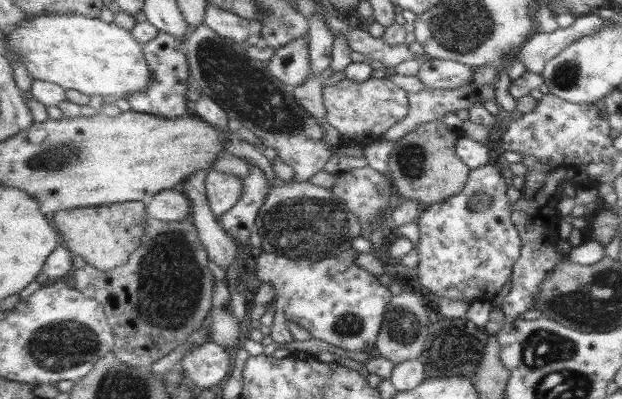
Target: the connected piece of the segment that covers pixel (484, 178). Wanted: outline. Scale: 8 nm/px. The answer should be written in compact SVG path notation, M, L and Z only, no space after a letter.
M495 165L472 169L468 183L461 193L446 199L443 203L432 204L420 214L420 241L418 276L425 286L425 294L457 299L473 304L474 301L493 300L496 294L512 278L513 267L520 255L520 237L512 221L512 206L507 198L509 180L503 177Z

